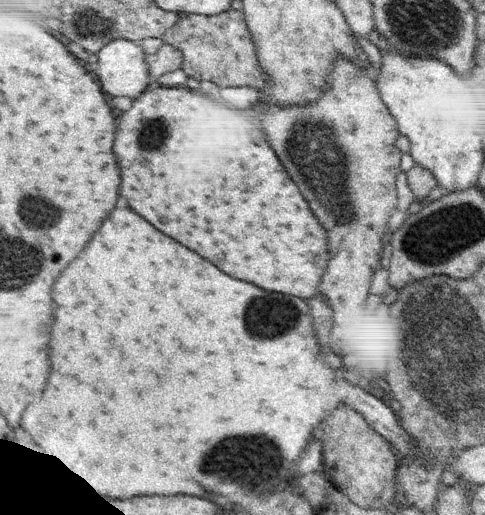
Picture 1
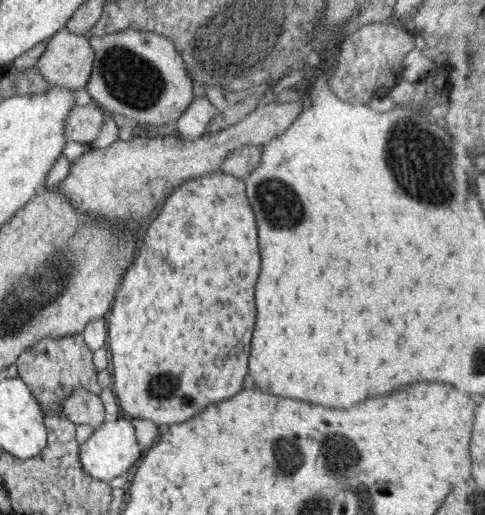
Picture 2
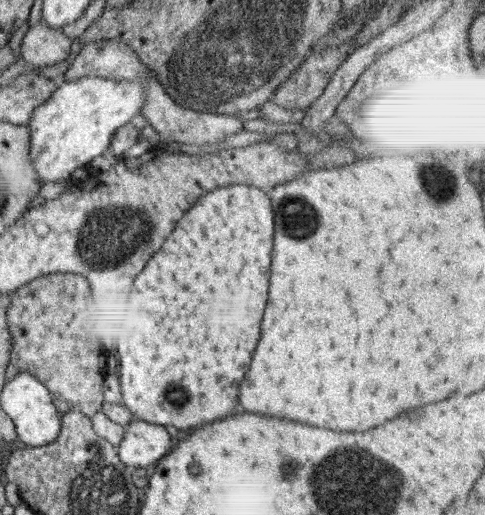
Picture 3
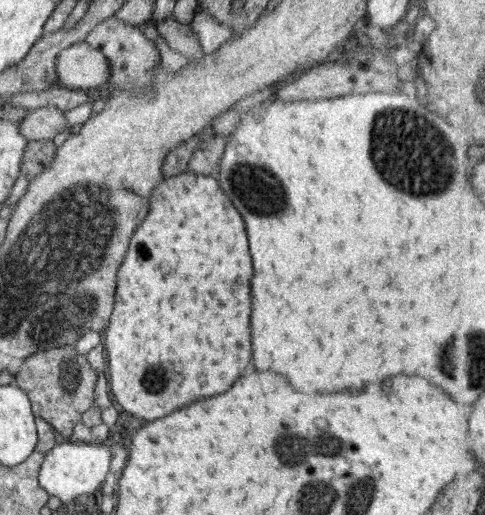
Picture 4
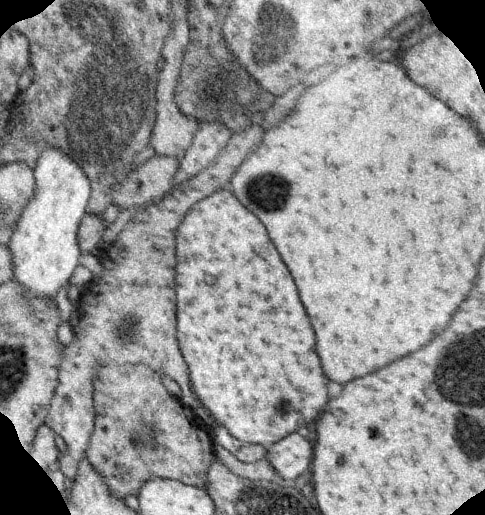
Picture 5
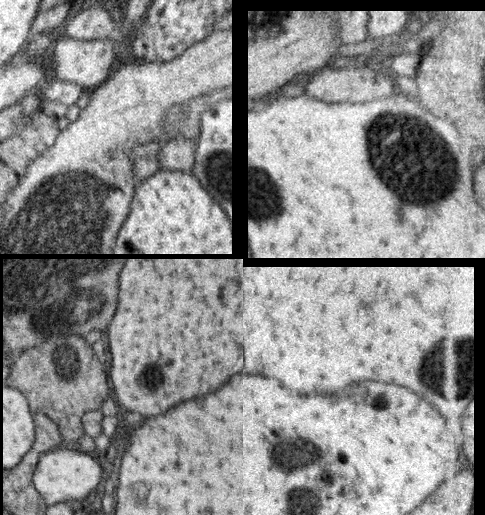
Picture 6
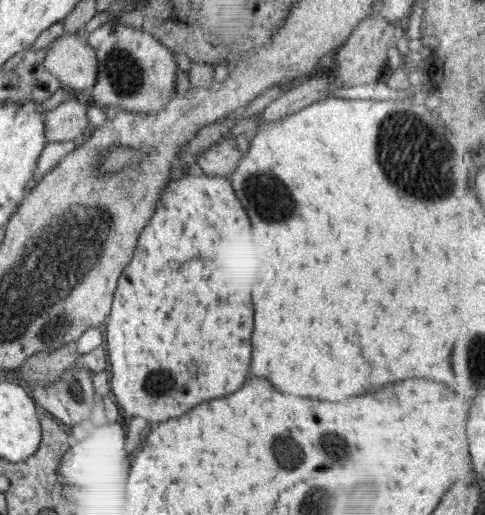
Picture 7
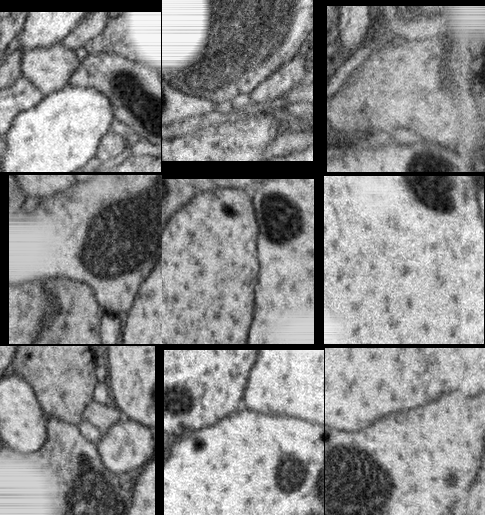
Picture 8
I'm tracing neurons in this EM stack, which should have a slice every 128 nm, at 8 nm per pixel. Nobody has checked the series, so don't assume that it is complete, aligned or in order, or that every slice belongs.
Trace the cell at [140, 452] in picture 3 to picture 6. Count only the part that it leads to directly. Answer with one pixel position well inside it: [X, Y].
[66, 475]

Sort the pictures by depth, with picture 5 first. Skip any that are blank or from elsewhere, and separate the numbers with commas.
5, 3, 8, 1, 2, 7, 4, 6

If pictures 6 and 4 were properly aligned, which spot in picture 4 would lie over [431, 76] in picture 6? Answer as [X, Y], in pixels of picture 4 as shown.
[426, 66]

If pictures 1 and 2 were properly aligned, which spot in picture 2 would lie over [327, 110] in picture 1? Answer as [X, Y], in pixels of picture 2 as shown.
[73, 243]

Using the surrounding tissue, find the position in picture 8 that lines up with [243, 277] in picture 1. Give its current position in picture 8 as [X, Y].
[250, 255]

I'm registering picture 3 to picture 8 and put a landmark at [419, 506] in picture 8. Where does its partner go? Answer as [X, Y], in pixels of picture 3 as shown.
[418, 501]

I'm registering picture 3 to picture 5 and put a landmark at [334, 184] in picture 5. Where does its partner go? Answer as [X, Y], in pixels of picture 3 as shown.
[360, 257]

